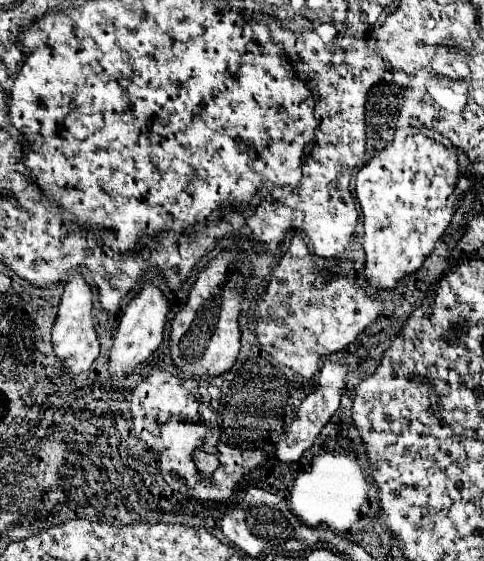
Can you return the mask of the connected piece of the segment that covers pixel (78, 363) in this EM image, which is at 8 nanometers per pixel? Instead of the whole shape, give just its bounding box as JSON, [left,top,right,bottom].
[52,275,100,373]

